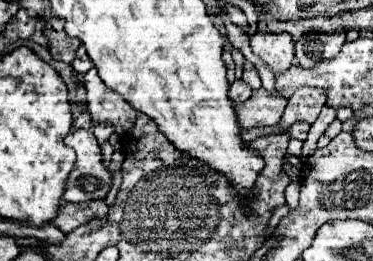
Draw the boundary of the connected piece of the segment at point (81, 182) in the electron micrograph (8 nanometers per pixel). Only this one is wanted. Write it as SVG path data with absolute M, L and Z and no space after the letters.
M74 130L64 138L66 146L74 146L76 162L66 180L64 202L86 202L104 198L110 190L110 172L102 164L102 152L90 130Z

